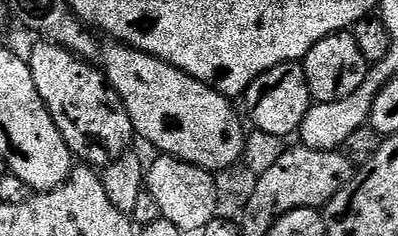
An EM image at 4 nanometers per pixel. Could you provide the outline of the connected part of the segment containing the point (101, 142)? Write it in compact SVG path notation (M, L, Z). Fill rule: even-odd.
M45 42L42 45L42 48L34 50L33 60L31 59L33 77L41 97L53 115L57 129L63 134L74 157L97 170L104 170L110 164L114 164L116 160L122 160L130 151L129 143L135 140L133 123L127 114L127 106L105 79L104 71L100 67L92 68L94 65L90 61L81 59L58 44Z

